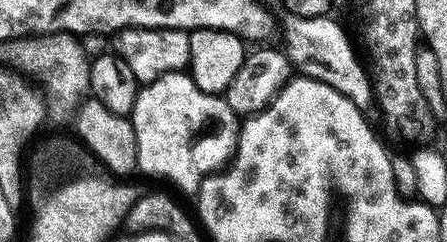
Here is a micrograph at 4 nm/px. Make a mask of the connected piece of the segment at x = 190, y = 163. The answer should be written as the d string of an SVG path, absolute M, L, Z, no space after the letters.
M170 71L152 80L151 83L142 84L136 90L134 99L131 100L129 118L131 121L131 129L135 134L135 161L138 170L140 172L143 170L147 175L160 175L161 178L168 179L173 186L180 187L183 191L191 191L190 193L196 192L200 180L204 176L220 170L235 152L235 140L237 138L237 116L235 112L231 110L231 106L228 105L226 98L222 94L210 95L201 89L197 89L197 85L191 80L190 74L184 73L183 71Z

